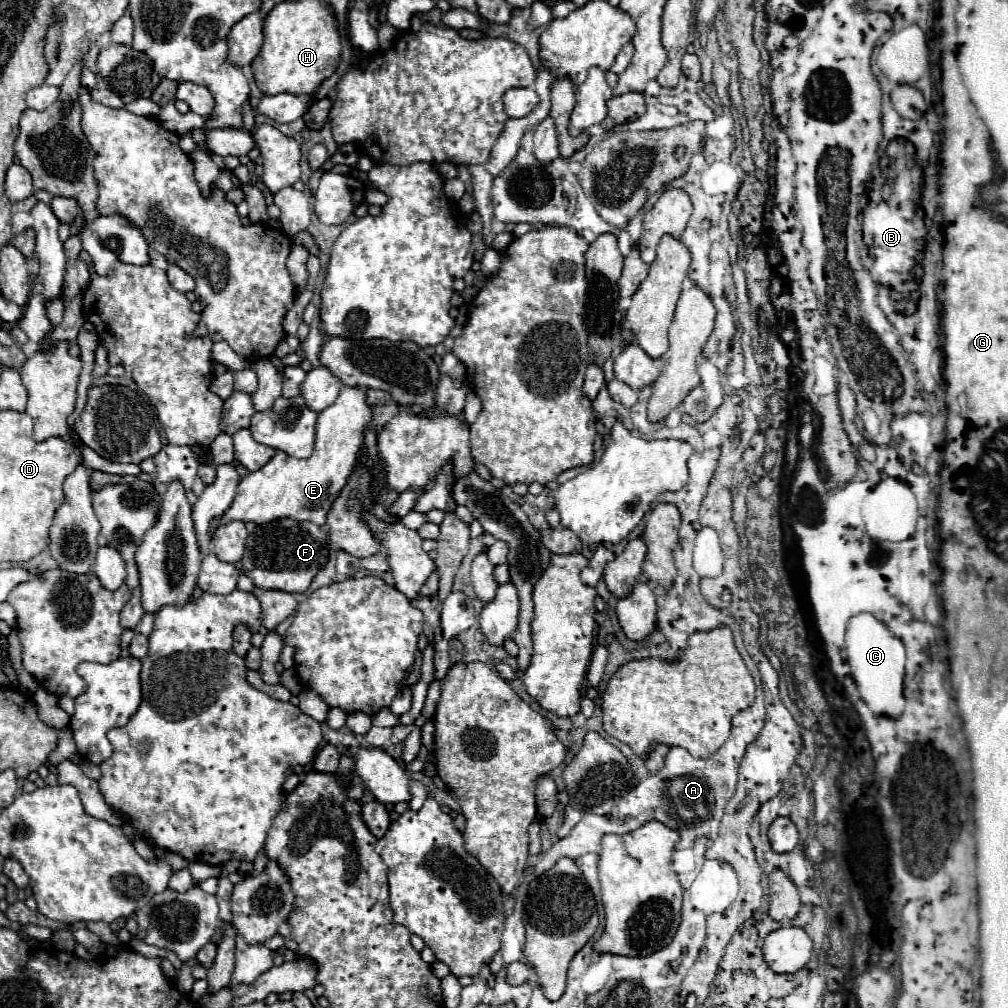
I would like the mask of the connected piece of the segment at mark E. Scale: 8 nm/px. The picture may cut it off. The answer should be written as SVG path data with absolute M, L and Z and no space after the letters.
M344 386L336 402L318 414L316 424L318 434L312 456L306 460L288 460L288 454L276 452L260 470L246 474L236 488L232 506L224 512L224 516L212 522L210 534L224 522L232 520L266 524L276 518L294 518L310 520L318 526L326 524L326 514L338 492L344 488L346 478L352 474L356 458L362 452L364 432L370 428L370 406L366 404L366 392L362 388Z

